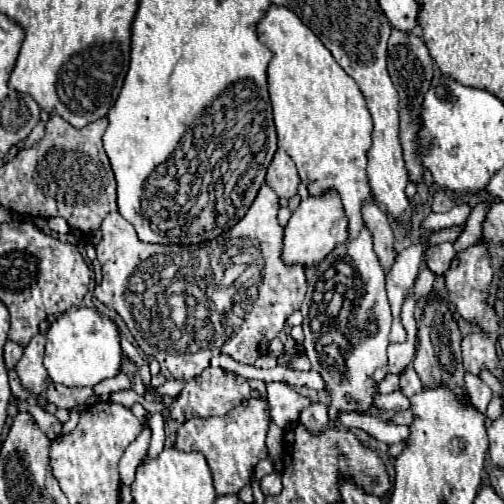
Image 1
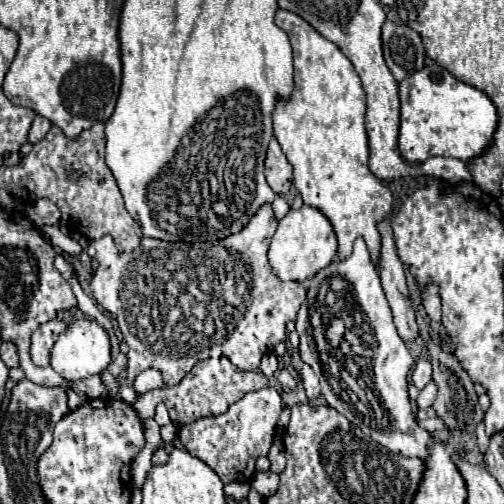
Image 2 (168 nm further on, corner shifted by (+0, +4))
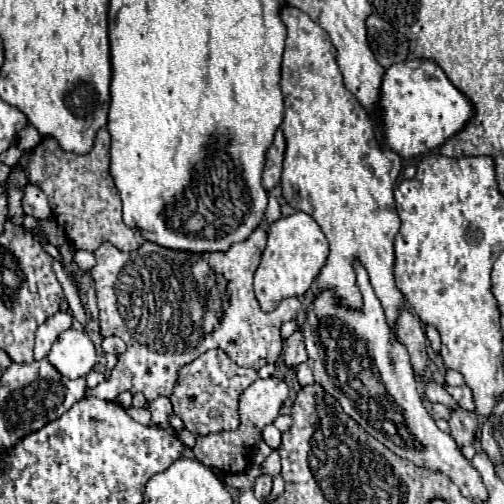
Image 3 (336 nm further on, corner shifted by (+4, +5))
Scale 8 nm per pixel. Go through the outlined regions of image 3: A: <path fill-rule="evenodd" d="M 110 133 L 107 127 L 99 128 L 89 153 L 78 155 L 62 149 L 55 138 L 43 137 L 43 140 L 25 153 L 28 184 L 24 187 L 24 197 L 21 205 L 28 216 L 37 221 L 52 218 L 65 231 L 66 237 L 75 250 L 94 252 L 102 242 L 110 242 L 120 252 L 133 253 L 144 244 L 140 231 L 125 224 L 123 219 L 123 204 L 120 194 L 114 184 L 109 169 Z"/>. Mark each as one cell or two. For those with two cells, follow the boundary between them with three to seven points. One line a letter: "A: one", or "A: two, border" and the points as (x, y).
A: two, border (28, 183), (32, 183), (45, 195), (51, 210), (51, 217)

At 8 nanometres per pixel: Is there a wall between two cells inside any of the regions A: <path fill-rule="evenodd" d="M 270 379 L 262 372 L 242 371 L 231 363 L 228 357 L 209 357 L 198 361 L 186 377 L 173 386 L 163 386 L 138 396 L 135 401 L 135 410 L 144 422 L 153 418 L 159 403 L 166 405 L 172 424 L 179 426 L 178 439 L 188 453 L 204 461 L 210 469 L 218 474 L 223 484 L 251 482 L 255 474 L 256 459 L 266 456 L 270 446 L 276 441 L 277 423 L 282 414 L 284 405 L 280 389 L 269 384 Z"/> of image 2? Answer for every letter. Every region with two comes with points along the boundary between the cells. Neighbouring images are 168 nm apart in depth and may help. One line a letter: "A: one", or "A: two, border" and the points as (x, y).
A: two, border (269, 385), (246, 392), (221, 414), (198, 418), (179, 426)

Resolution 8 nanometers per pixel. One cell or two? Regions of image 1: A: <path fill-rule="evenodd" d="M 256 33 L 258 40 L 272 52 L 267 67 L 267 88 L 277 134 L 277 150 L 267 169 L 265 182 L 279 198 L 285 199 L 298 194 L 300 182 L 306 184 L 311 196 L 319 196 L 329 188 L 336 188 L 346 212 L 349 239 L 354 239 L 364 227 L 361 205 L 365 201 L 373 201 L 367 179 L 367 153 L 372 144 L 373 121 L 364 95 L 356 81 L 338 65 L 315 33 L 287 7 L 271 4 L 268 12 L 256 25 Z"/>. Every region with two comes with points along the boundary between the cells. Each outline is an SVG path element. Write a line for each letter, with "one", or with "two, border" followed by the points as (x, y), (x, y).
A: two, border (277, 148), (280, 147), (292, 159), (301, 181)

